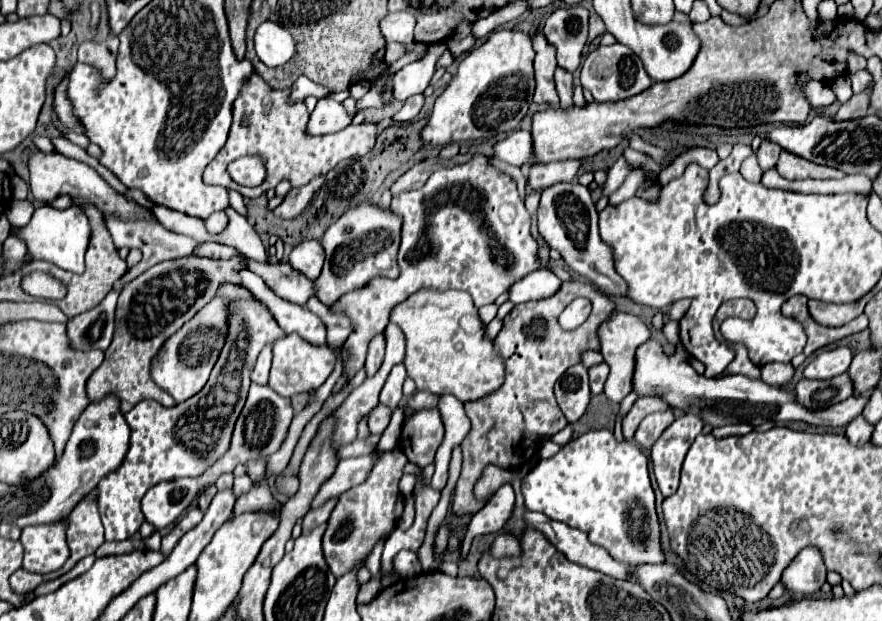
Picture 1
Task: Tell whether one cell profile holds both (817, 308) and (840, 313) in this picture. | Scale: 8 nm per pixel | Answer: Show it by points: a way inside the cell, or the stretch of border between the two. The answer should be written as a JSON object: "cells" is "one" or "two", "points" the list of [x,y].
{"cells":"one","points":[[828,315]]}

